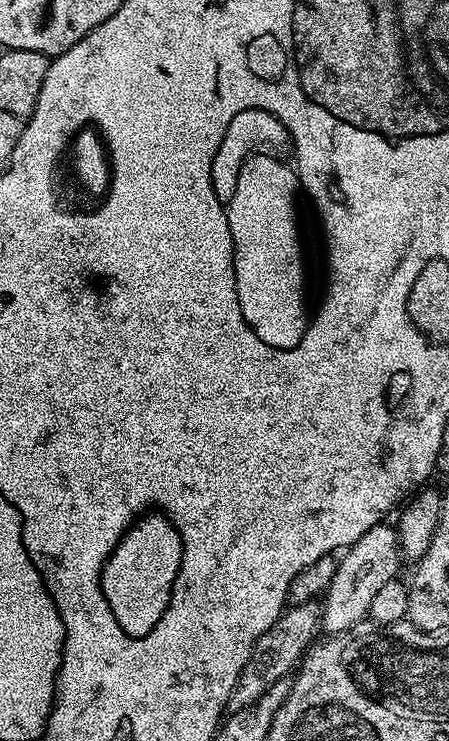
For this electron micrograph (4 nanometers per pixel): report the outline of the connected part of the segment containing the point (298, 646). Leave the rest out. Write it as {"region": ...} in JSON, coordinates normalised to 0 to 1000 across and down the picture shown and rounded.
{"region":[[[704,810],[635,819],[619,839],[610,839],[601,850],[592,850],[570,862],[570,870],[557,877],[557,888],[548,899],[539,899],[539,910],[530,910],[530,920],[521,920],[521,931],[508,943],[510,962],[528,961],[575,947],[575,942],[584,942],[584,937],[592,937],[592,931],[601,931],[610,920],[635,916],[644,911],[639,907],[648,908],[675,892],[679,880],[706,862],[704,852],[708,854],[715,852],[715,825],[715,816]]]}

